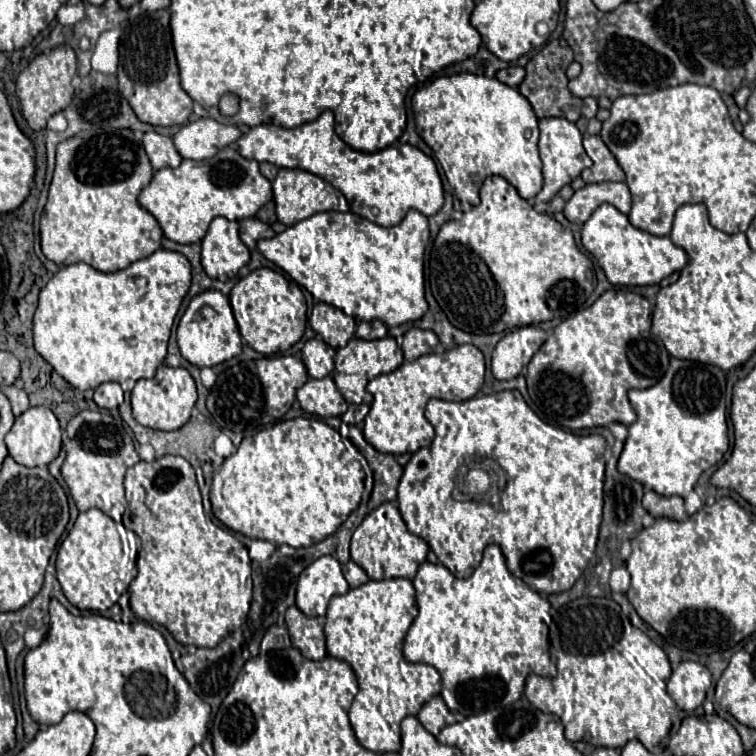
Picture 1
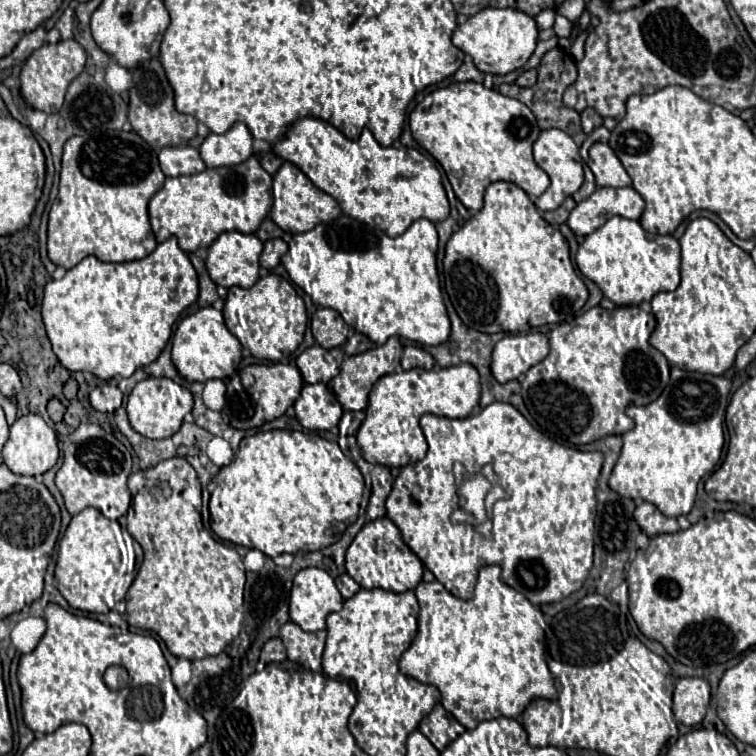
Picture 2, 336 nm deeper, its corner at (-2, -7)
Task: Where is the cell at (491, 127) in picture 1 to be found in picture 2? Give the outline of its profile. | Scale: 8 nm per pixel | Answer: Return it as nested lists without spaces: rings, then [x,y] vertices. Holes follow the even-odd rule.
[[[453,83],[449,87],[438,88],[437,91],[429,93],[409,115],[409,125],[413,139],[425,151],[429,151],[435,157],[435,161],[445,169],[457,199],[469,211],[479,211],[483,207],[485,189],[493,181],[511,181],[533,199],[539,197],[551,183],[549,175],[533,161],[531,155],[531,147],[541,133],[531,109],[517,99],[505,97],[495,89],[483,87],[481,83]]]

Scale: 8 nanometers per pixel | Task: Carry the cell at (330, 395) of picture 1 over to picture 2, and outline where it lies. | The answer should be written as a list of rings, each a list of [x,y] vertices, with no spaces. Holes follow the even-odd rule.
[[[305,383],[299,399],[295,401],[295,413],[305,429],[321,431],[339,423],[343,407],[337,403],[337,397],[327,389],[325,383]]]

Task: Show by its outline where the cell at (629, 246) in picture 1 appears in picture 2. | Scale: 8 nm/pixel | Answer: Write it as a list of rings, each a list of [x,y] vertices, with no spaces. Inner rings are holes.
[[[611,217],[603,227],[585,237],[577,251],[579,271],[597,283],[607,299],[617,305],[651,301],[659,291],[675,291],[679,285],[681,247],[673,235],[651,235],[637,221]]]

